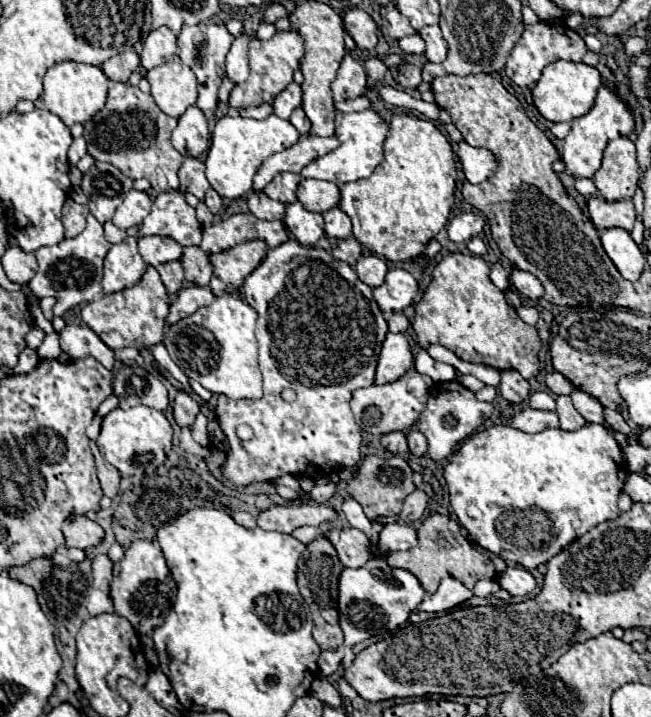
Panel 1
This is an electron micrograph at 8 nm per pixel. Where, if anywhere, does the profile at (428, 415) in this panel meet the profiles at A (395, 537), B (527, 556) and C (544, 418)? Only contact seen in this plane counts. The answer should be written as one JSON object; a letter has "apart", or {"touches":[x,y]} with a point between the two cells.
{"A":"apart","B":{"touches":[464,441]},"C":"apart"}

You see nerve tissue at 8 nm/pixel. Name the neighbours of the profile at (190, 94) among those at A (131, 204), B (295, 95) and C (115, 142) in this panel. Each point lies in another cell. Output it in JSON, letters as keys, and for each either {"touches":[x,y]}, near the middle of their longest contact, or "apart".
{"A":"apart","B":"apart","C":{"touches":[160,108]}}

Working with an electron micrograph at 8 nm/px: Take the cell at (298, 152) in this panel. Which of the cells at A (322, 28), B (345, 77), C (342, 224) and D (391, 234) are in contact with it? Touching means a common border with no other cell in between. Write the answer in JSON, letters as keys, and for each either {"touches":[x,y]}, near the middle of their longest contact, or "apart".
{"A":{"touches":[321,136]},"B":"apart","C":"apart","D":"apart"}

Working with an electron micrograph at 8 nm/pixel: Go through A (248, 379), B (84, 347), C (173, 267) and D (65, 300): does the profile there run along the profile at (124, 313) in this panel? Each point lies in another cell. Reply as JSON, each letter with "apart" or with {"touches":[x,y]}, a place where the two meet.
{"A":{"touches":[163,333]},"B":{"touches":[98,336]},"C":{"touches":[163,284]},"D":{"touches":[91,301]}}

